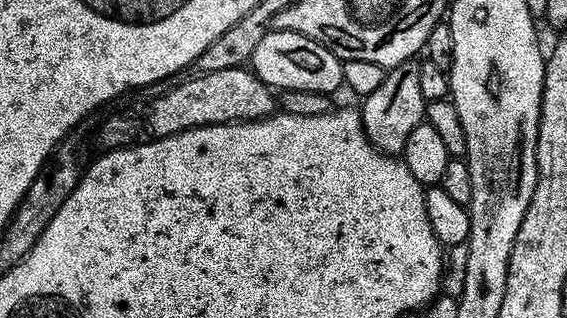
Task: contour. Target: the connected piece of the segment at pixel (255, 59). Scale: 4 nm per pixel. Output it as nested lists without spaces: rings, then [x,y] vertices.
[[[273,31],[261,39],[260,44],[256,46],[249,60],[250,68],[256,76],[268,87],[276,90],[287,89],[307,89],[309,92],[321,92],[323,94],[334,94],[335,89],[344,84],[343,80],[343,63],[331,51],[325,49],[319,42],[307,38],[303,34],[295,31]]]

